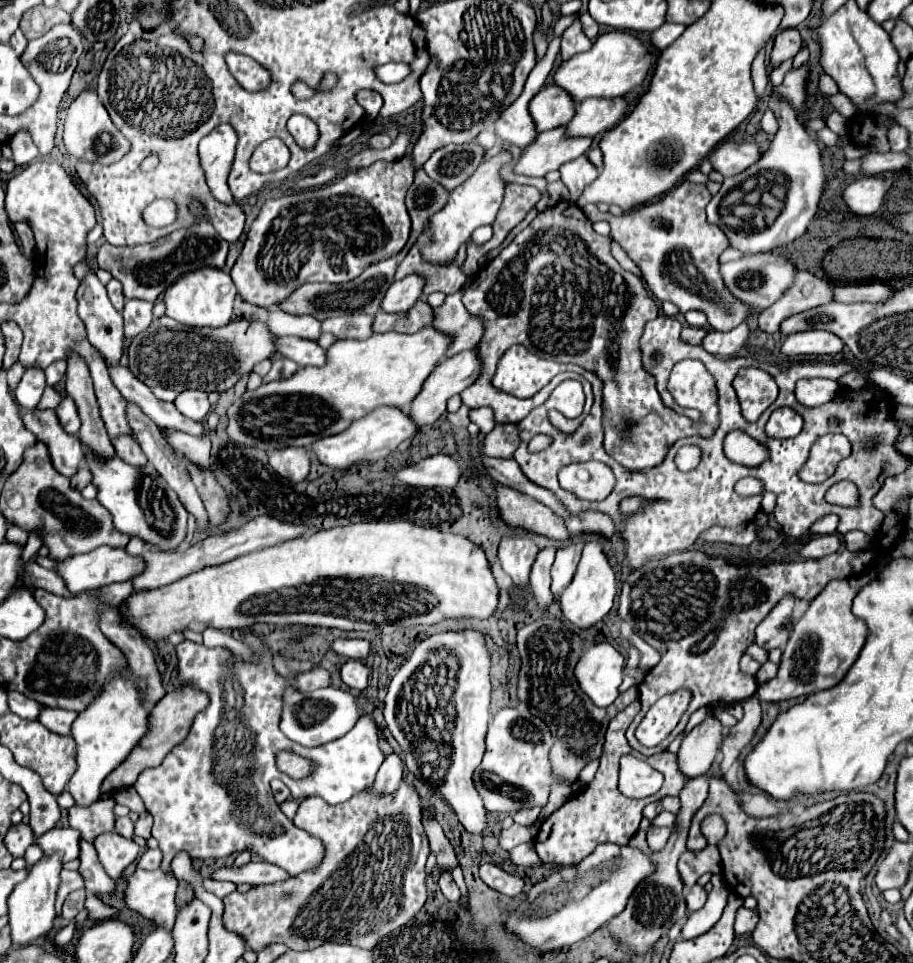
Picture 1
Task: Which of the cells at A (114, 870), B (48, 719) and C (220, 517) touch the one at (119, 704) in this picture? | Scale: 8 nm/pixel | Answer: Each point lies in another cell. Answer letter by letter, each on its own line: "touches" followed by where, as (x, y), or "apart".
A: apart
B: touches (72, 723)
C: apart

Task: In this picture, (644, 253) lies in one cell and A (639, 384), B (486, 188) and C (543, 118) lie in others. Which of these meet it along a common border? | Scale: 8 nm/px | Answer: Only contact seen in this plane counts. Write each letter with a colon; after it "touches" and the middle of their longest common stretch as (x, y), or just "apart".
A: touches (647, 287)
B: apart
C: apart

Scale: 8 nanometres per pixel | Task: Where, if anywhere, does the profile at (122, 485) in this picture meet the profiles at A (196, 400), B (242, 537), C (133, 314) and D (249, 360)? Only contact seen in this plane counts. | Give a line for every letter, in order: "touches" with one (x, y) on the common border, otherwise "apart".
A: apart
B: touches (155, 547)
C: apart
D: apart

